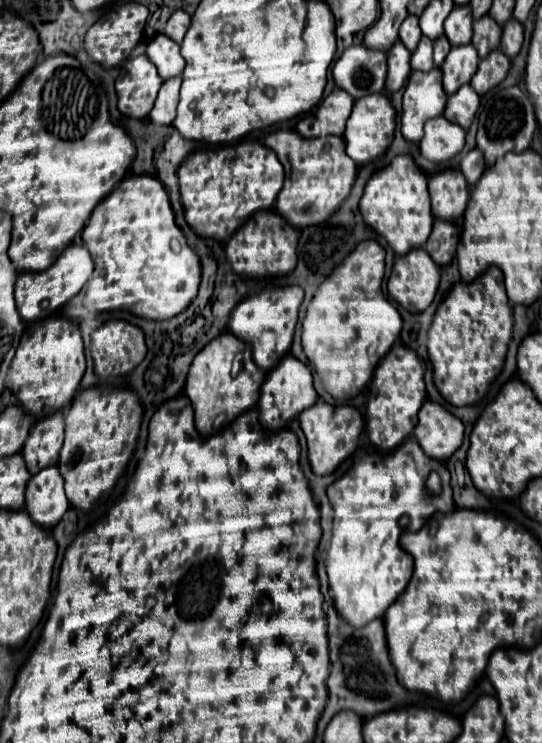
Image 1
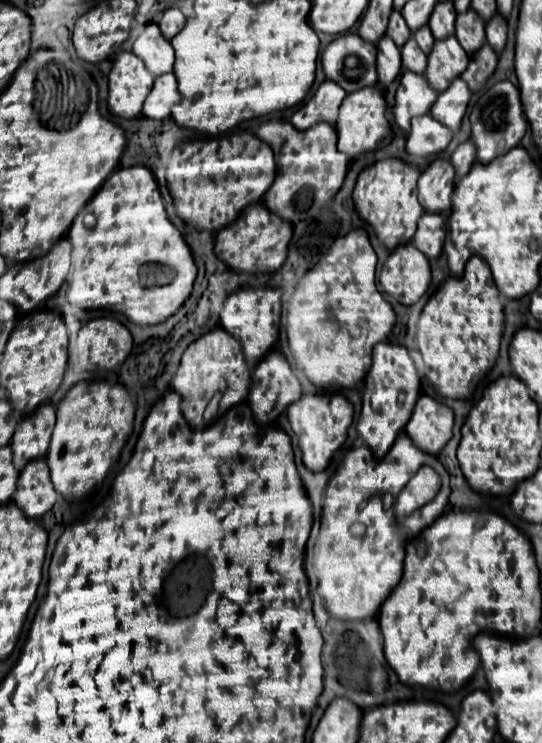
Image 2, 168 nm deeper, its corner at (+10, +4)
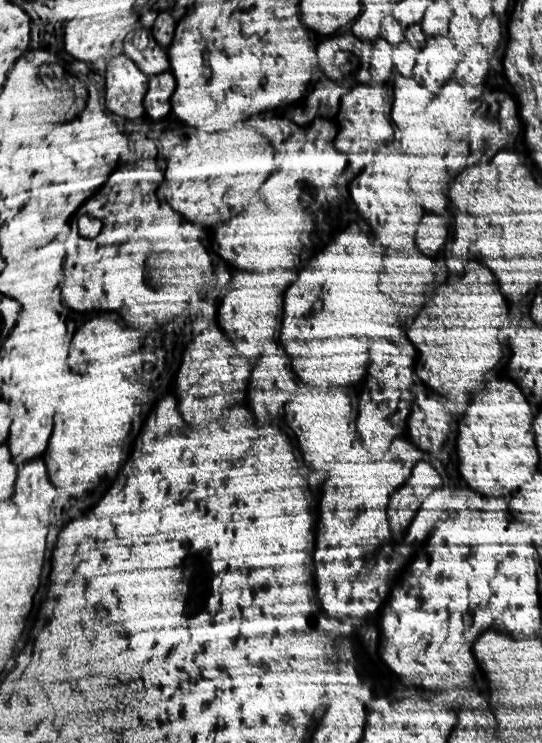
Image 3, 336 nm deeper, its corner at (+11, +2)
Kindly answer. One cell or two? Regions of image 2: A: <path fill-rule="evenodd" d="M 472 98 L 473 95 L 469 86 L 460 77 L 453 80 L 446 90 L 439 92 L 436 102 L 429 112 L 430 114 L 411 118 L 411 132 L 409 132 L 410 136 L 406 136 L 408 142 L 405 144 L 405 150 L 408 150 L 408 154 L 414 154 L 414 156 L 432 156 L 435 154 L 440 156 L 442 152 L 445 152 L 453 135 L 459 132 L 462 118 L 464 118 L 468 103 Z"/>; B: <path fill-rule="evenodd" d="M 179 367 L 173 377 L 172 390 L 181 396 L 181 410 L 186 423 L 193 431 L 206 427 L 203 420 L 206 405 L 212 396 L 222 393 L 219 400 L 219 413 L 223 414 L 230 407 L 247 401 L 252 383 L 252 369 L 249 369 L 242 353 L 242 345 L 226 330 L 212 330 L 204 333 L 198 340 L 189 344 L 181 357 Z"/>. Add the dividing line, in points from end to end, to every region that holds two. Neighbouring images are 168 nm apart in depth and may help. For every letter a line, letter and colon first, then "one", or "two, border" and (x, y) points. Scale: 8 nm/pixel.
A: two, border (429, 115), (446, 125), (454, 133)
B: one

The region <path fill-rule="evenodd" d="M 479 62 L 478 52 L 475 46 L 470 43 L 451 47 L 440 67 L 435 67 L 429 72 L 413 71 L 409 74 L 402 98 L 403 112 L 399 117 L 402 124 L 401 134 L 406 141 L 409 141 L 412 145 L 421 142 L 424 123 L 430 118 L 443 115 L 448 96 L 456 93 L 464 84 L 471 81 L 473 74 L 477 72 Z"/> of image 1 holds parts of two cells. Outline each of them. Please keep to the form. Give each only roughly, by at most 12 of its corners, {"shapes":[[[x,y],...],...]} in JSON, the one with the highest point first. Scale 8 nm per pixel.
{"shapes":[[[451,47],[439,67],[447,96],[471,81],[478,52]],[[439,67],[413,71],[402,98],[401,134],[421,142],[424,123],[443,115]]]}

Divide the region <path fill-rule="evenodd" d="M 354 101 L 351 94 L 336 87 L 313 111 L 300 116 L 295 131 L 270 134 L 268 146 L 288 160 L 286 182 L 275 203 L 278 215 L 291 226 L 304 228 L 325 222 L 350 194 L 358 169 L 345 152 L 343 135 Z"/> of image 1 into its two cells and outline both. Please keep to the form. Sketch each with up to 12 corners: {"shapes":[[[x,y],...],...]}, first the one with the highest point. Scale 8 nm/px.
{"shapes":[[[336,87],[295,131],[304,138],[343,137],[354,101]],[[270,134],[288,160],[276,210],[315,226],[350,194],[343,137]]]}

